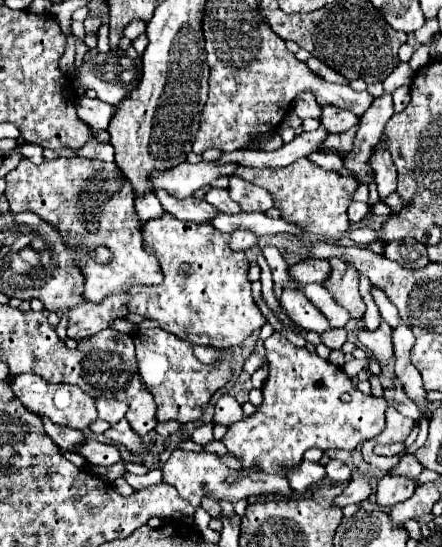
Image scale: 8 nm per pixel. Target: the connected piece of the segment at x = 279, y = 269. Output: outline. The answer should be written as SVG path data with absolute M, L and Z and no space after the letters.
M265 245L265 247L263 247L263 255L265 255L265 257L271 257L271 259L269 259L269 265L271 265L271 271L273 271L273 281L275 281L275 285L279 285L279 287L287 285L287 281L289 281L289 265L287 265L287 261L281 257L279 249L275 249L273 245Z

